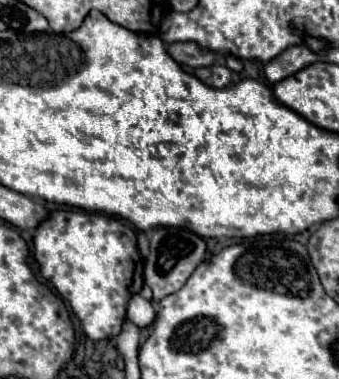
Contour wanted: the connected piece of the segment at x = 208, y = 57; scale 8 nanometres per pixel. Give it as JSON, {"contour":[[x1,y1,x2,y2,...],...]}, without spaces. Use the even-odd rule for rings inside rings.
{"contour":[[175,42,167,46,169,54,173,56,175,62,179,64,187,64,191,68,199,68,199,66,211,66,215,64,215,60,219,58,217,52,207,50,203,46,199,46,197,42]]}

